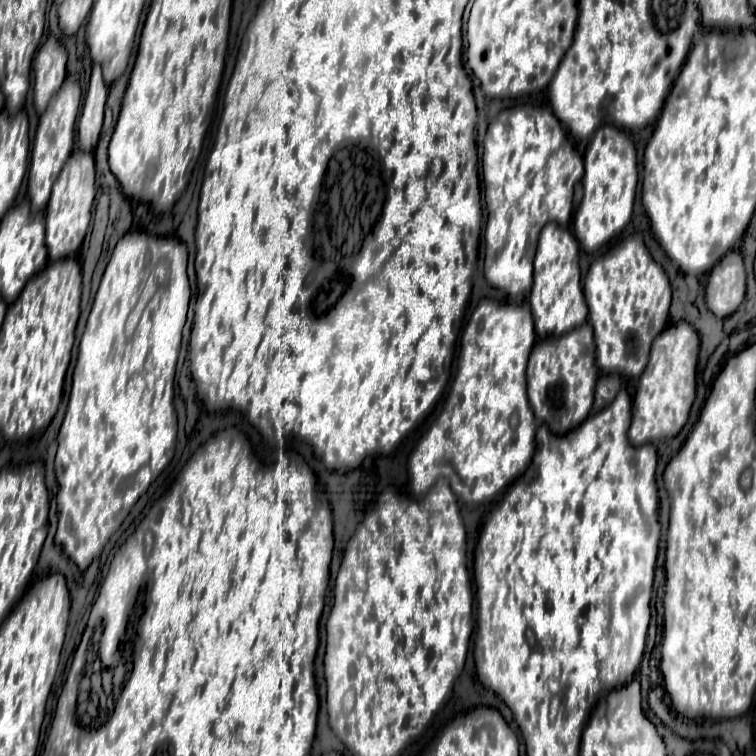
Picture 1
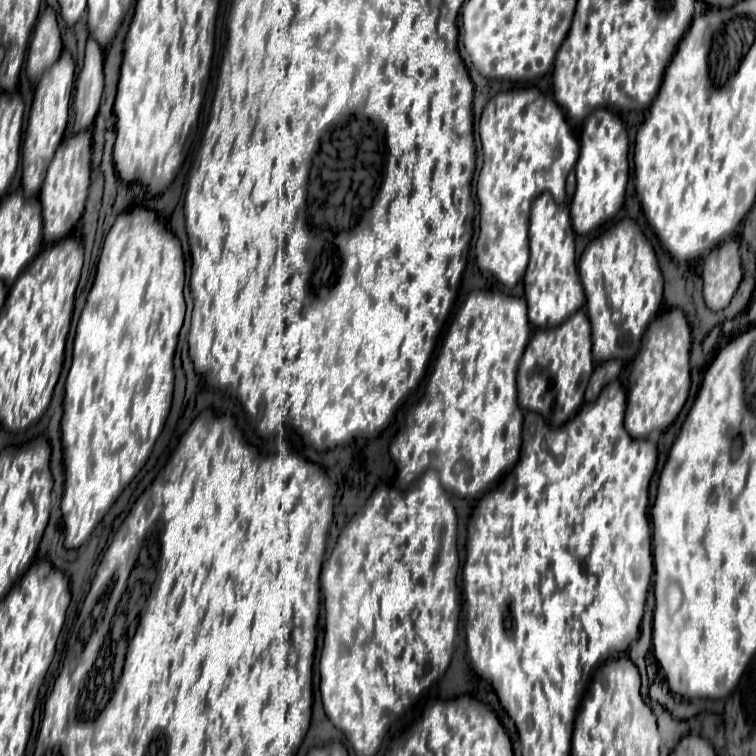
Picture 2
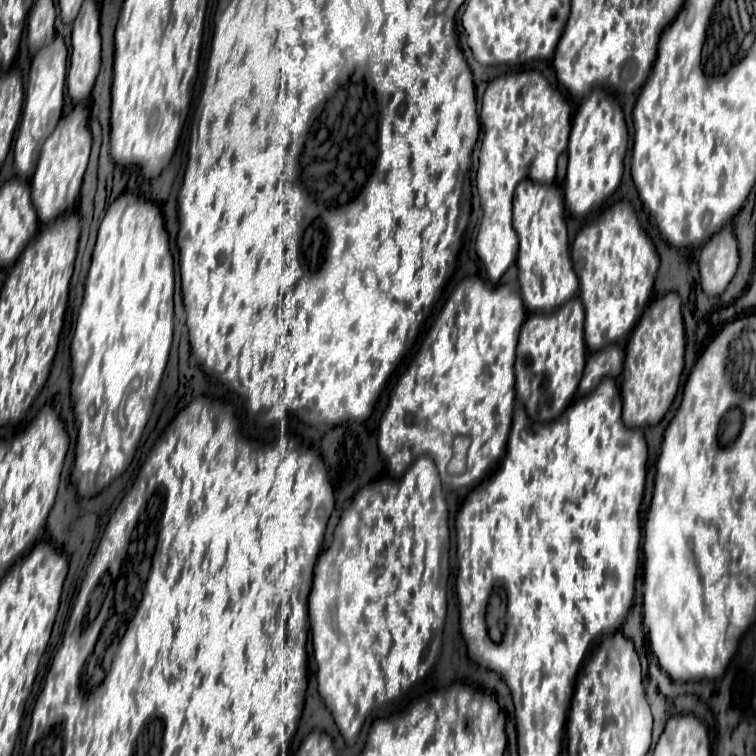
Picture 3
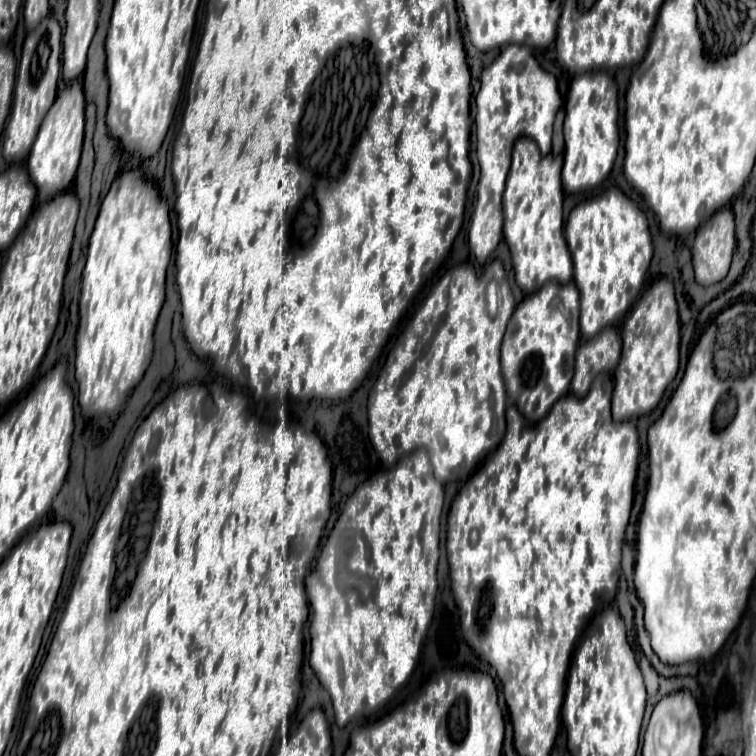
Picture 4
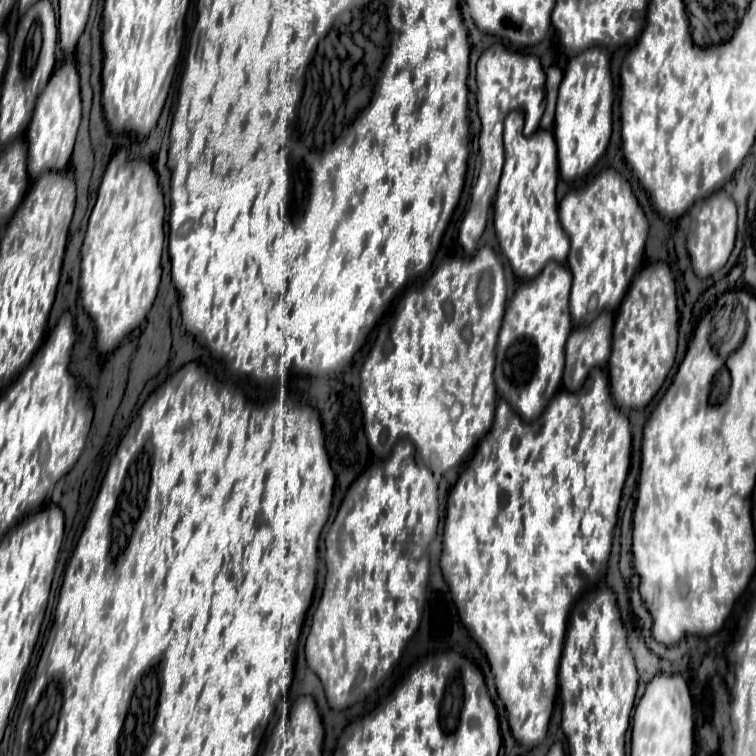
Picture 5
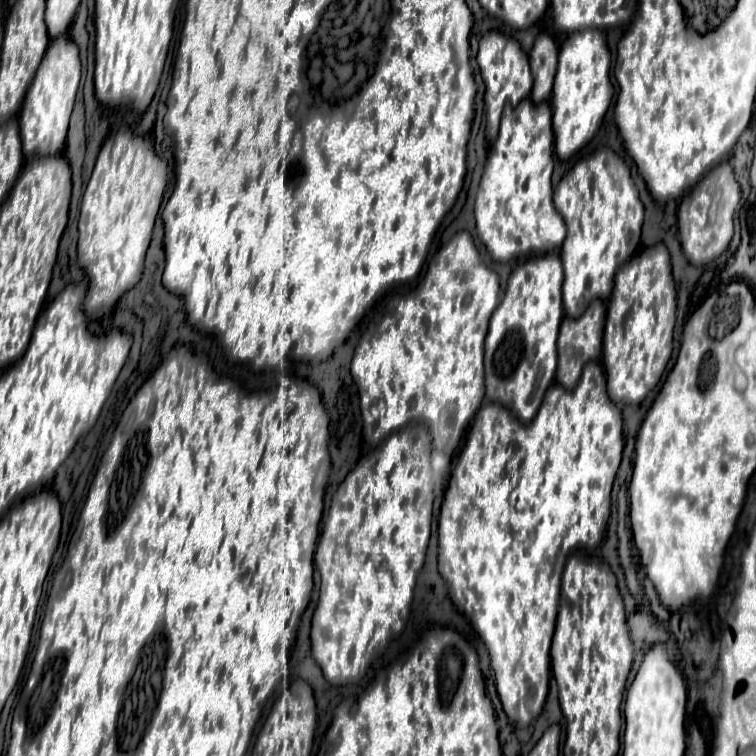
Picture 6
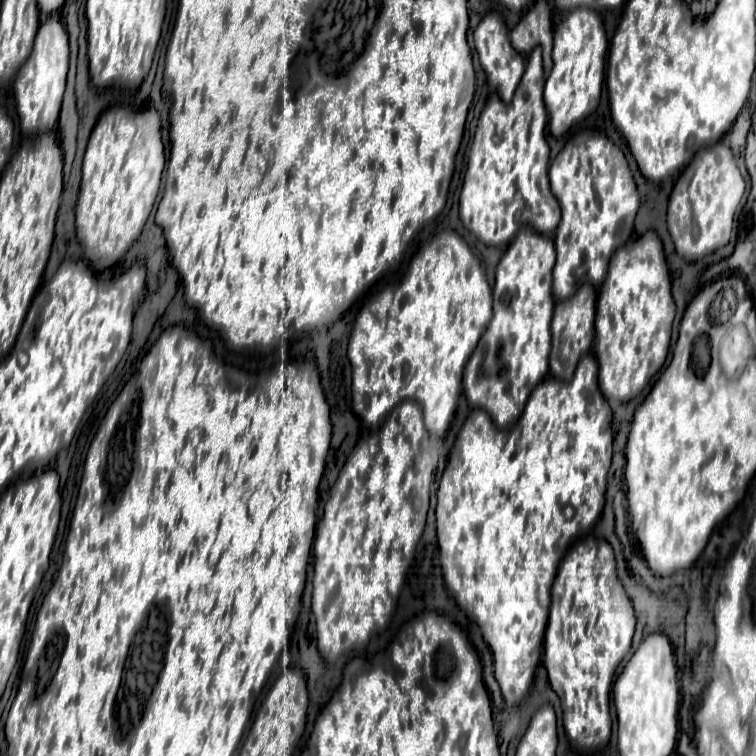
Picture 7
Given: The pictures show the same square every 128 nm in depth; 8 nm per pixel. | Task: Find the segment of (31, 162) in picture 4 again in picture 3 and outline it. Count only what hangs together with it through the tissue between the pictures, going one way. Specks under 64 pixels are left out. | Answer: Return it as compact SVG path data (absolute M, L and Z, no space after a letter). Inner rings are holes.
M76 104L76 108L62 114L54 132L44 142L44 148L40 150L40 158L38 158L38 164L34 170L34 176L30 180L30 186L34 182L32 204L36 206L40 222L48 224L56 216L74 208L74 202L80 194L82 176L84 176L84 170L88 164L90 146L92 146L92 136L88 130L88 104Z

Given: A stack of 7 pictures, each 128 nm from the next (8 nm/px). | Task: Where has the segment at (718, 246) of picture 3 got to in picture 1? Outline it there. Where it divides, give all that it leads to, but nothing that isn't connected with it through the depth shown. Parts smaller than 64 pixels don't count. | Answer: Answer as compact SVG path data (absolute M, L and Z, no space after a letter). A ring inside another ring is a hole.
M732 250L708 274L706 304L716 316L724 318L738 310L738 306L744 300L744 292L746 292L746 274L742 256L740 252Z

